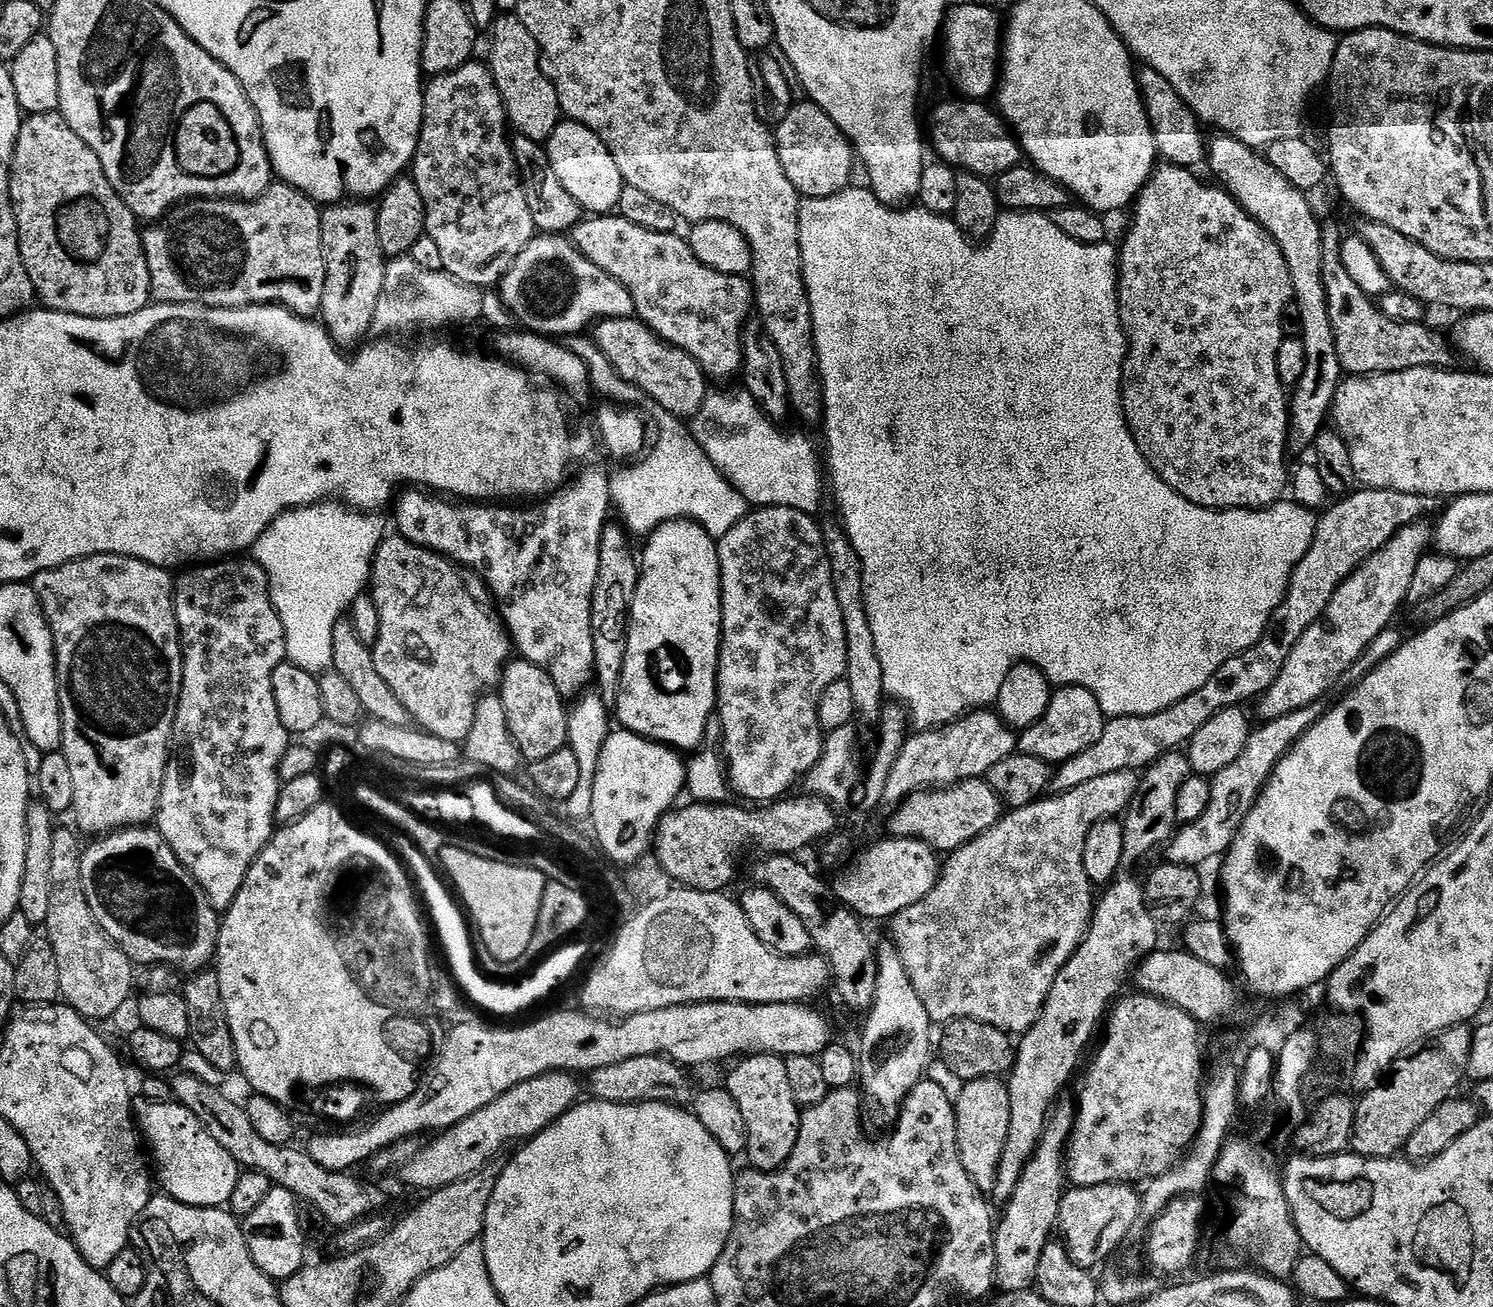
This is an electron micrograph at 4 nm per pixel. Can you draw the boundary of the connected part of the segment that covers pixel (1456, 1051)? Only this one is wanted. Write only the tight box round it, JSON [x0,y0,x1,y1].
[1351,1024,1473,1160]

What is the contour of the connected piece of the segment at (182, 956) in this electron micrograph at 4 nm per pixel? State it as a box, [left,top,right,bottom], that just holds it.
[80,826,221,974]

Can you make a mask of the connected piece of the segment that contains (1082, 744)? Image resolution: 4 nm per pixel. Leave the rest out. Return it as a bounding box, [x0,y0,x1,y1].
[1018,686,1105,766]

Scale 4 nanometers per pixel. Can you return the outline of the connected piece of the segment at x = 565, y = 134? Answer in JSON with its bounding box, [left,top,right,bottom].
[546,119,626,214]

